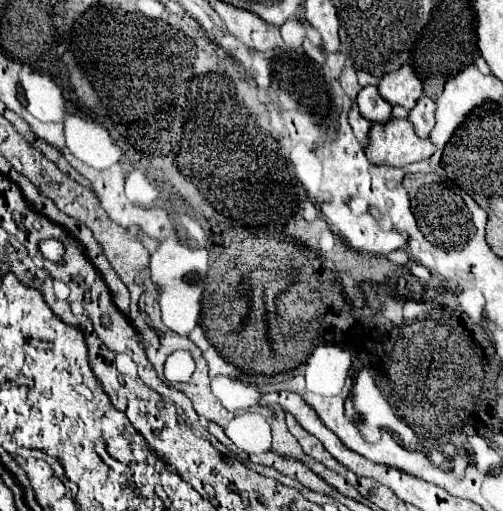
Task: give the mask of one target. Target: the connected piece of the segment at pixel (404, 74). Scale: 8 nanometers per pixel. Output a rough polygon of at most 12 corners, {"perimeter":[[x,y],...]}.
{"perimeter":[[409,64],[377,88],[389,104],[411,110],[423,82]]}

